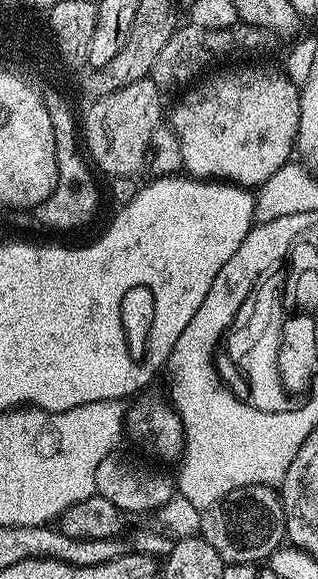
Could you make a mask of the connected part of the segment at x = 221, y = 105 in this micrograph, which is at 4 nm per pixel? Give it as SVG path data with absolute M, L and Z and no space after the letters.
M242 66L239 70L230 70L201 82L187 89L183 93L187 94L168 114L168 125L176 132L184 152L185 173L199 180L221 180L247 188L261 186L272 172L291 161L295 153L300 124L300 87L285 73L261 70L258 66Z

